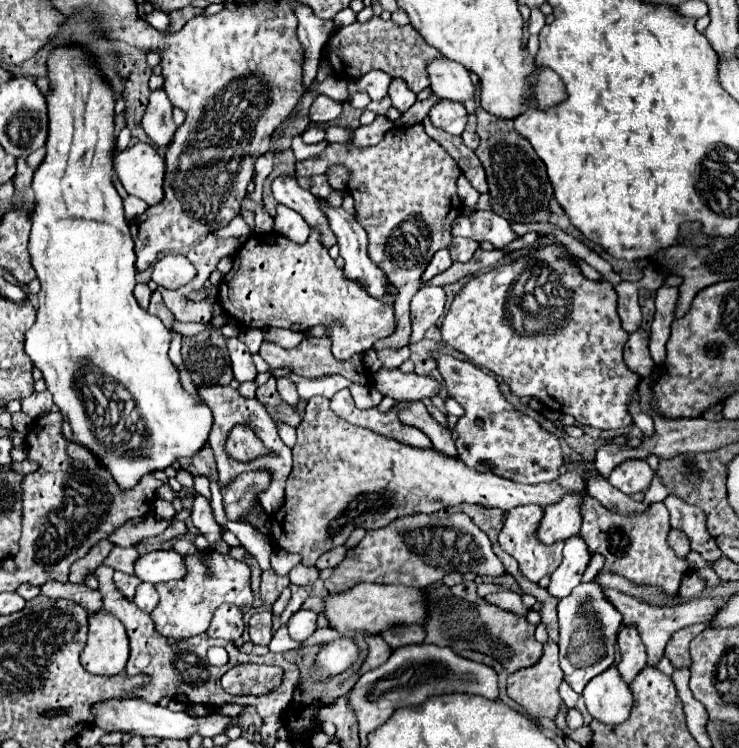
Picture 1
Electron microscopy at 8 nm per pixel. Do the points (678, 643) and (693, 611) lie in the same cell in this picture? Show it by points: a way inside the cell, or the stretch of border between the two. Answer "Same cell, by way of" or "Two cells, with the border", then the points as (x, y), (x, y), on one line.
Two cells, with the border (664, 656), (666, 644), (668, 643), (670, 636), (672, 636), (674, 632), (680, 631), (682, 628), (691, 625), (696, 625), (699, 623), (706, 624)

